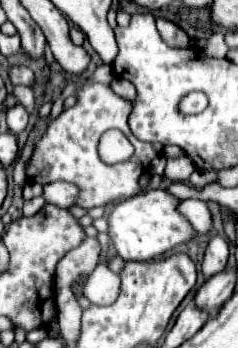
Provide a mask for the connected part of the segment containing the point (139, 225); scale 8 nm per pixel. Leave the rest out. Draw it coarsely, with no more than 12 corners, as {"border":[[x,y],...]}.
{"border":[[148,189],[108,209],[118,255],[150,261],[194,237],[178,199]]}

